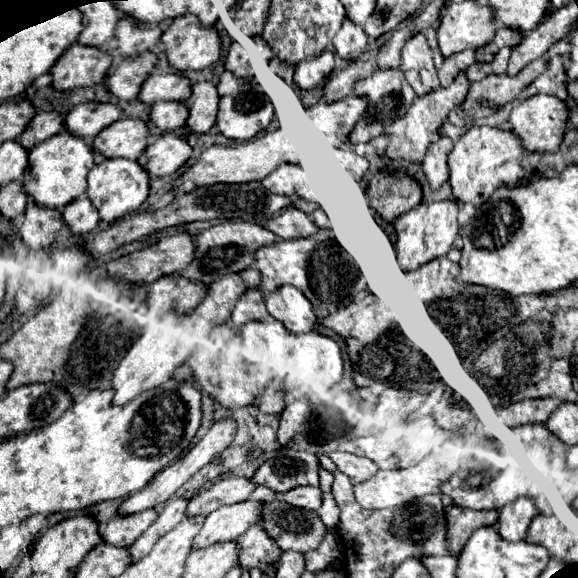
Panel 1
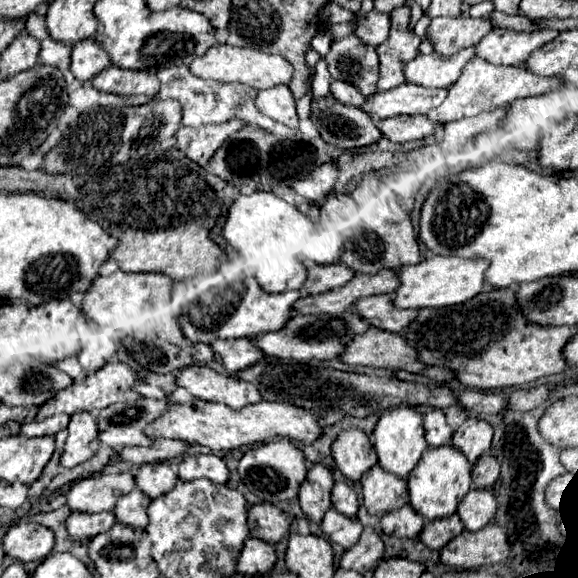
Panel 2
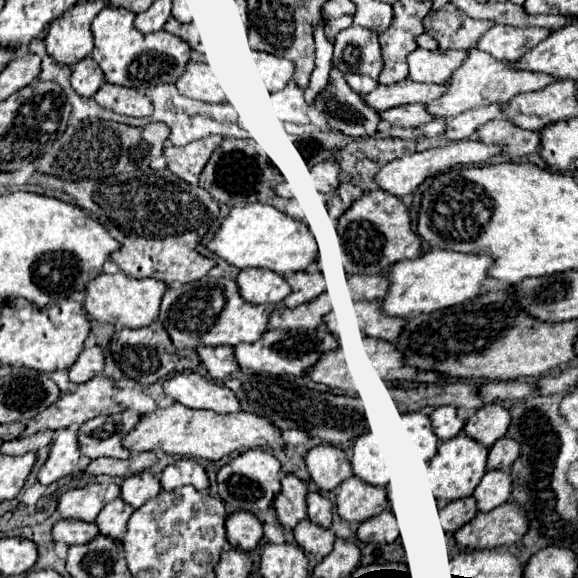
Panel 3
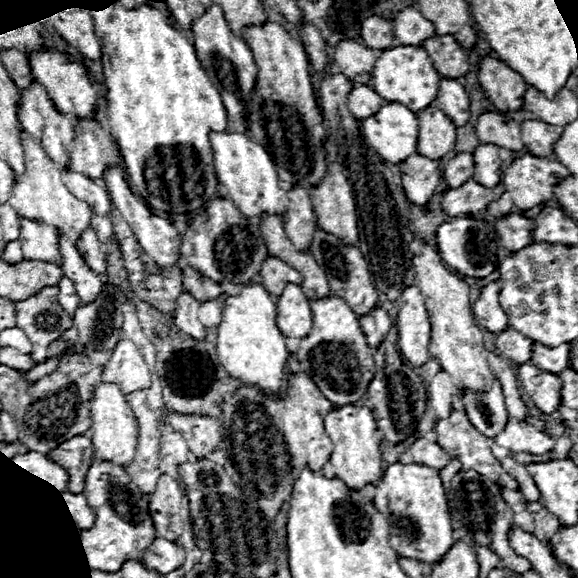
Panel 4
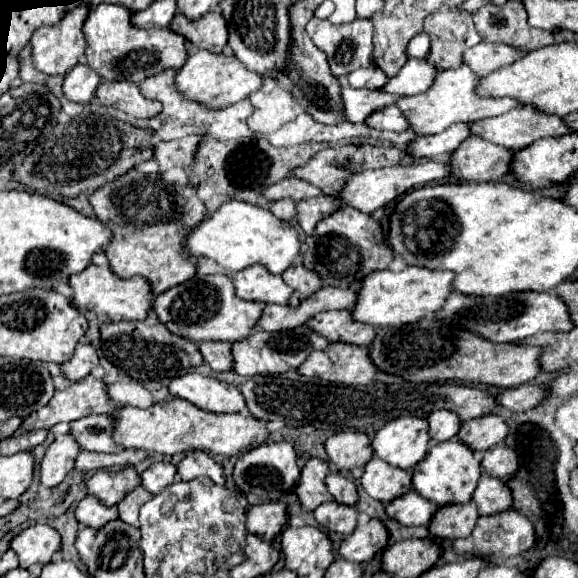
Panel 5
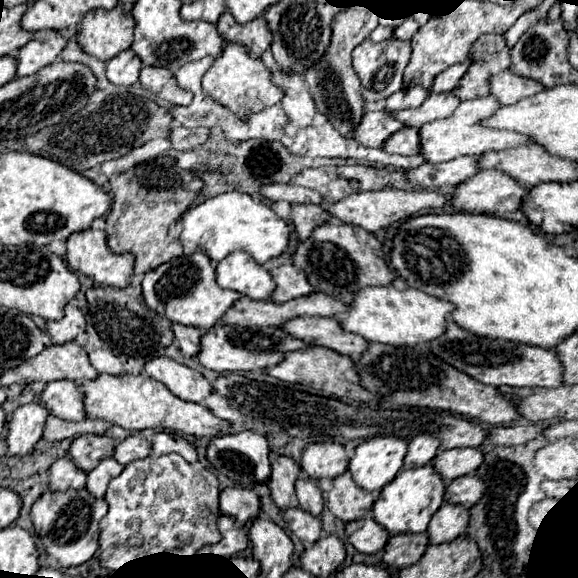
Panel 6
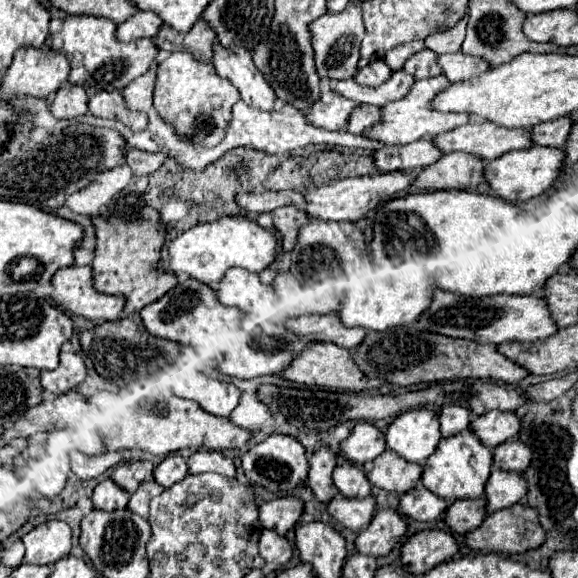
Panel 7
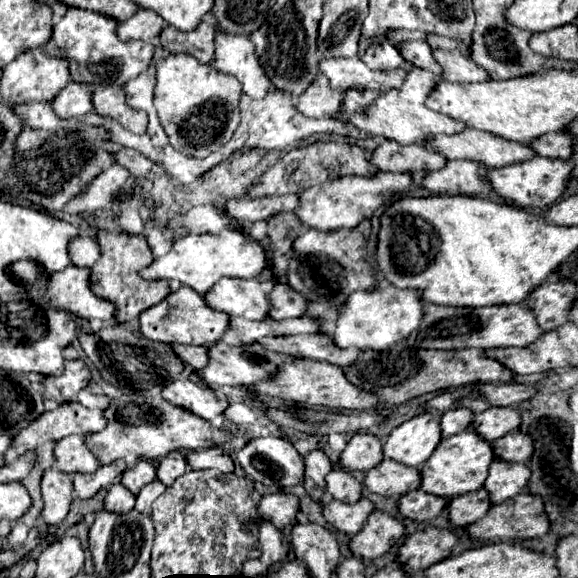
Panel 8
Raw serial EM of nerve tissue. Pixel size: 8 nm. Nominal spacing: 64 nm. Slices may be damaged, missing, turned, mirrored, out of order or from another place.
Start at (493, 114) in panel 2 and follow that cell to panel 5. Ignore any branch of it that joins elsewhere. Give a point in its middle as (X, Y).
(448, 142)

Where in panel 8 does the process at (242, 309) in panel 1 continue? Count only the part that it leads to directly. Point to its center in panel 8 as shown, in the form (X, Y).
(287, 304)

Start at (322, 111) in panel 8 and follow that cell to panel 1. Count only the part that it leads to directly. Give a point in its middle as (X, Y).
(224, 524)

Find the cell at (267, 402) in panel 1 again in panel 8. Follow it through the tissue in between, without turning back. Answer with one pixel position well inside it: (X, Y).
(283, 228)

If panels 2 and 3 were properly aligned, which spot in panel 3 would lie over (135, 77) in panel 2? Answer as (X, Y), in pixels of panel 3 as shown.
(132, 93)

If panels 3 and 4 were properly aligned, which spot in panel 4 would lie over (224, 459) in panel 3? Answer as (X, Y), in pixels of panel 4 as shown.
(462, 279)

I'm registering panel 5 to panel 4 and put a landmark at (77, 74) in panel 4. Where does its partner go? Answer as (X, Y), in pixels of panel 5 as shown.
(566, 169)

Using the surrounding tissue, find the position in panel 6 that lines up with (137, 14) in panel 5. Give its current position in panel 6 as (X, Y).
(192, 2)

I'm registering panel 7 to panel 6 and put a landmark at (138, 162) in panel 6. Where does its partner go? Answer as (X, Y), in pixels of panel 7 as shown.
(112, 191)

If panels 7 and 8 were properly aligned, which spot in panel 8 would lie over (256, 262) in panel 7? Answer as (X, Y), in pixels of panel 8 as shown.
(256, 269)

